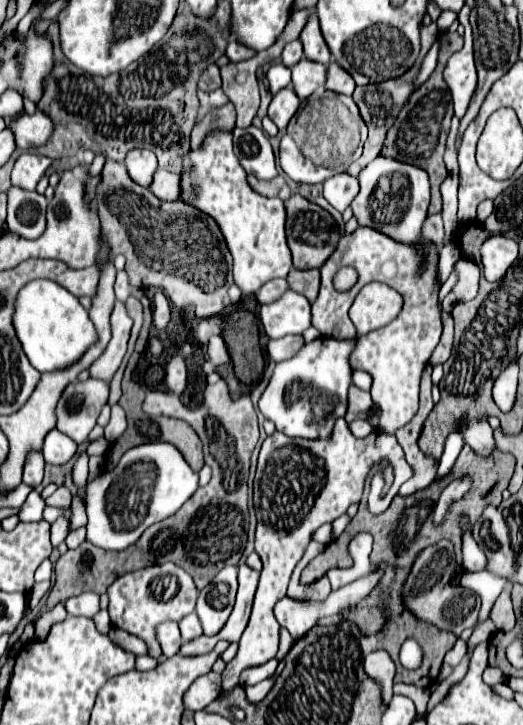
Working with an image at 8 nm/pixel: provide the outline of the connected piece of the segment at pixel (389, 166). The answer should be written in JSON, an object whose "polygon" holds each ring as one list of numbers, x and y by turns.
{"polygon":[[379,156,369,166,365,166,359,174,361,190,355,196,351,208,361,226,383,230,391,234,391,238,399,238,401,242,417,242,421,234,421,224,427,216,429,206,429,176,419,166,411,166,399,162,395,158]]}

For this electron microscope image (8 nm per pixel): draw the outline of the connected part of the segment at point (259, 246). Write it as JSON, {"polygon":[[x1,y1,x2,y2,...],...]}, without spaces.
{"polygon":[[211,132,201,150,193,150,183,162,183,198,217,220,233,254,233,278,243,294,255,294,273,278,287,278,291,250,285,234,285,202,257,194,245,180,245,170,233,154,231,132]]}

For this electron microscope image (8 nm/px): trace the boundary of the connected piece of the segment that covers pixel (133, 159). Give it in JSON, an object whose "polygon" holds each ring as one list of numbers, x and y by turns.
{"polygon":[[131,150,131,154,127,154,127,170,129,170,129,176,149,188,151,182,153,182,153,176,157,172,157,158,151,150]]}

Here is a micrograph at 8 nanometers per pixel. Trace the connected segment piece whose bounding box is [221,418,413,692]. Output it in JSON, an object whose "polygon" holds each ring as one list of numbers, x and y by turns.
{"polygon":[[339,418,339,422,335,422,335,434,331,442,305,442,301,438,287,438,279,432,265,438,259,452,259,470,253,492,257,510,255,552,263,560,263,570,251,620,239,640,239,652,223,670,223,692,239,684,239,674,245,668,265,664,277,654,281,626,273,614,273,608,279,598,287,594,291,574,313,540,313,532,325,522,337,520,351,504,359,502,367,474,373,466,383,462,393,468,397,480,397,486,391,488,393,498,399,486,413,476,413,468,407,464,395,436,373,432,367,438,355,438,347,422]]}

